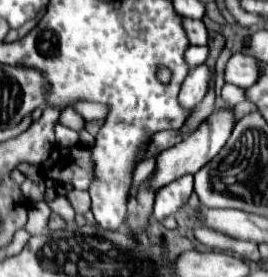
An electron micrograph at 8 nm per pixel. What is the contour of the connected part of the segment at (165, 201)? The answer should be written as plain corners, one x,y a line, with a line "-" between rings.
192,175
178,177
178,181
172,181
170,185
164,185
156,193
156,203
154,203
154,217
162,221
168,215
174,215
192,195

